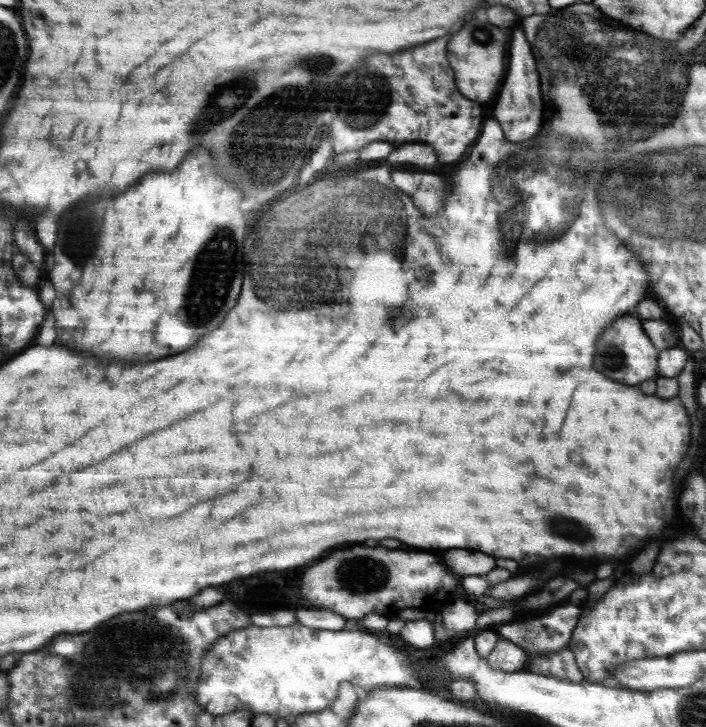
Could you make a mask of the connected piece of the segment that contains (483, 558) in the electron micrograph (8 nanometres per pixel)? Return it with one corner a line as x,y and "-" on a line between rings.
446,550
442,558
458,576
482,576
496,568
494,558
472,550

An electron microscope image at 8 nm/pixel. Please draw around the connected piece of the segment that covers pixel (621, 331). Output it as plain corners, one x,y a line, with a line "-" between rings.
622,316
622,320
614,320
614,324
606,328
606,336
598,340
598,372
606,372
612,380
630,386
652,378
658,366
658,350
646,334
644,325
637,317

